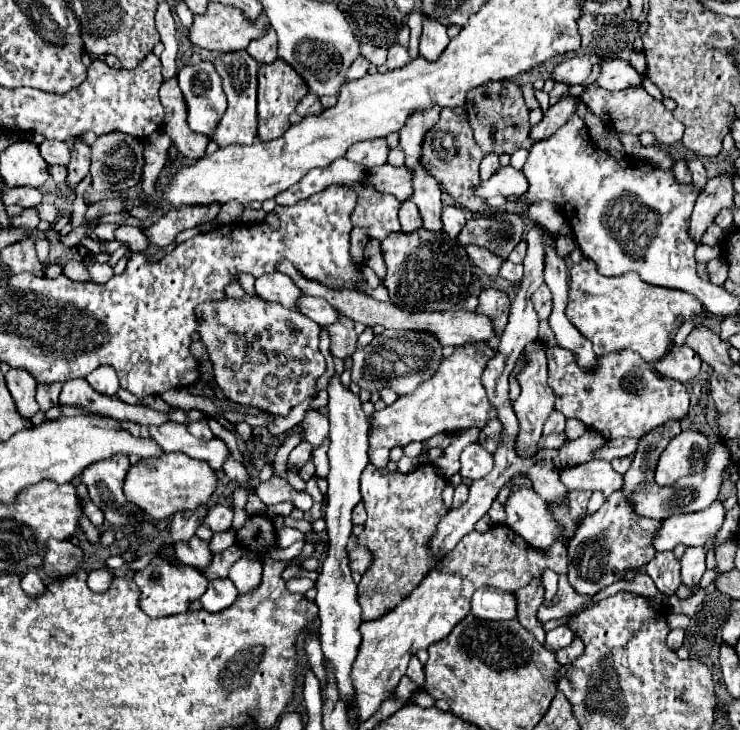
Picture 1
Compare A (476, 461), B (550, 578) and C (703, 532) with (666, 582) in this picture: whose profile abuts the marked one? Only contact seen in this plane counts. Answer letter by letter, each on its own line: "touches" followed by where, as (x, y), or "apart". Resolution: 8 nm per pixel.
A: apart
B: apart
C: touches (664, 550)

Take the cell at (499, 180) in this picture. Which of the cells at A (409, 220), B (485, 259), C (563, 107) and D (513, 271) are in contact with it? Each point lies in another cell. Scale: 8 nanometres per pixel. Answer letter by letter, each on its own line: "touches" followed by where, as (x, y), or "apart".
A: apart
B: apart
C: apart
D: apart

